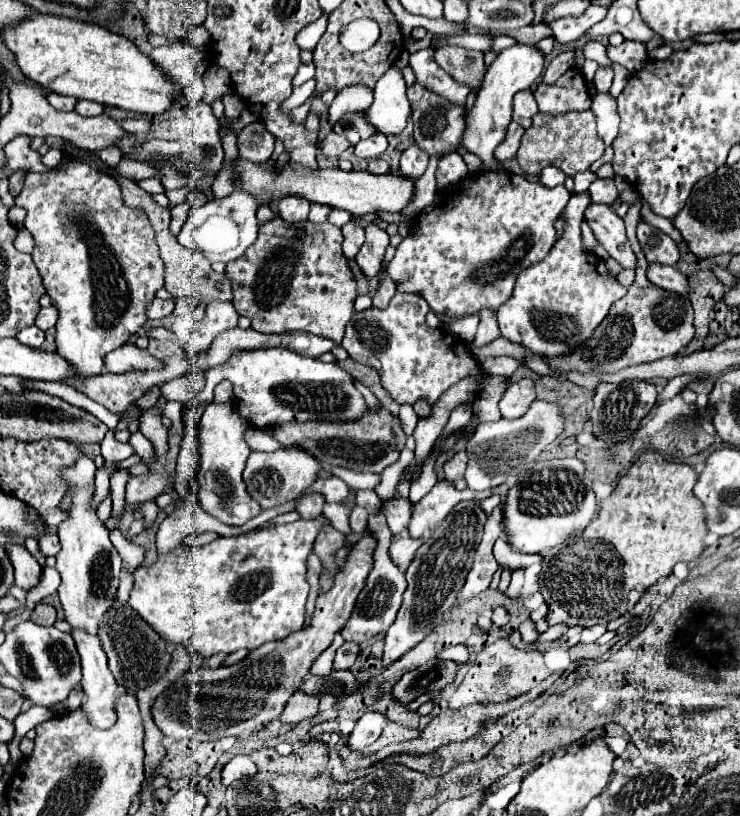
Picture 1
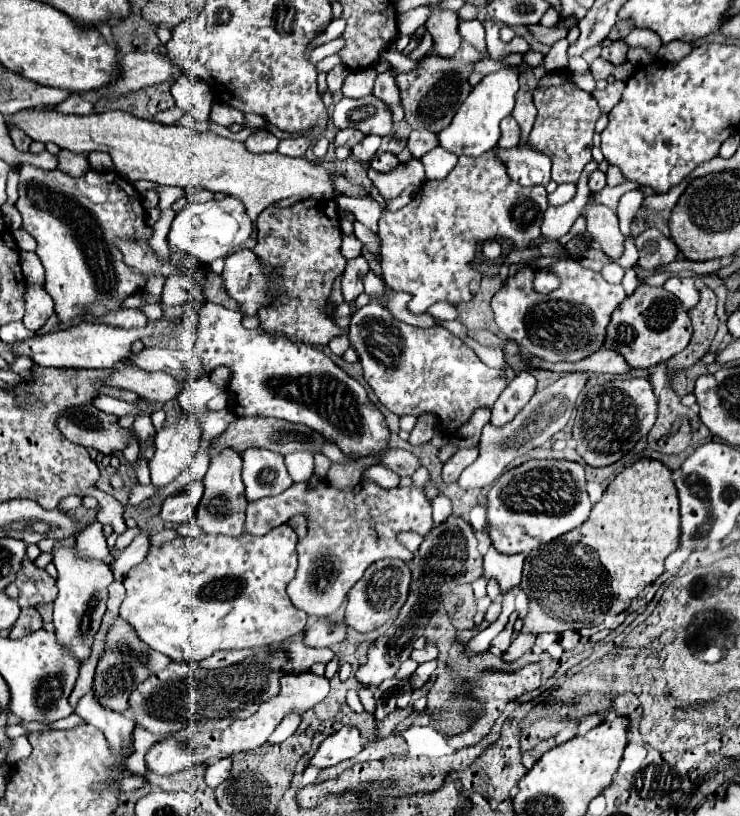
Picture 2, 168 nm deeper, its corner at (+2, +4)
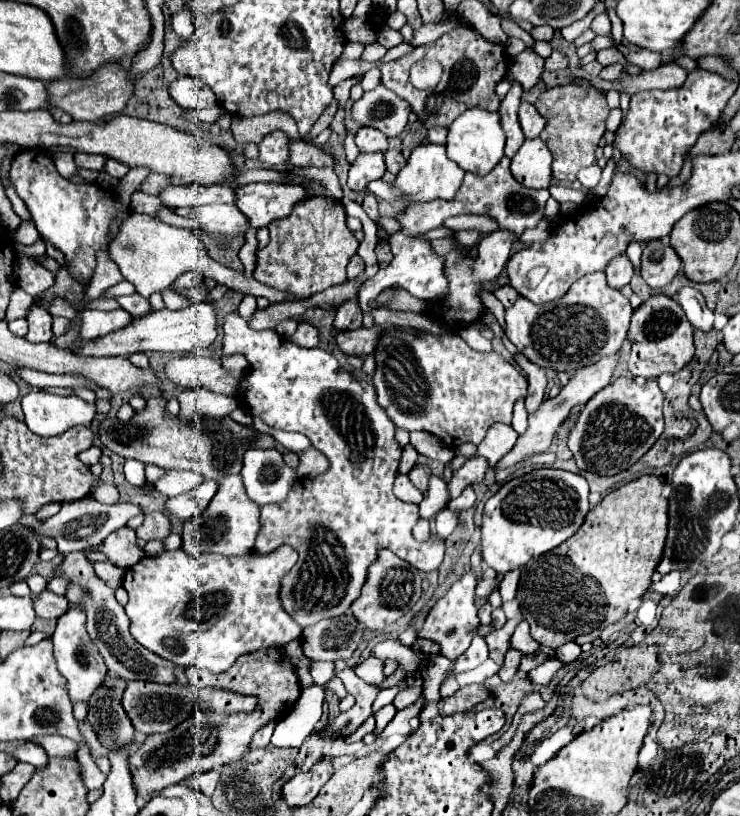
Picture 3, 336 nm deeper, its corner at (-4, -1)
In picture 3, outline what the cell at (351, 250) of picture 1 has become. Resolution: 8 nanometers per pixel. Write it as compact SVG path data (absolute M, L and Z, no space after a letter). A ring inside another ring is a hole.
M354 255L354 257L350 259L348 267L346 267L348 279L350 279L350 281L352 281L352 279L356 279L358 275L362 275L362 271L364 271L364 261L362 261L358 255Z

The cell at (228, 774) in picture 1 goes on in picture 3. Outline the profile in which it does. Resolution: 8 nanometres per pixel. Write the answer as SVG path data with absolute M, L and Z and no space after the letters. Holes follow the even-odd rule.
M212 769L212 771L204 771L204 773L194 775L194 785L198 791L202 791L204 795L210 797L218 785L218 779L220 779L220 771Z

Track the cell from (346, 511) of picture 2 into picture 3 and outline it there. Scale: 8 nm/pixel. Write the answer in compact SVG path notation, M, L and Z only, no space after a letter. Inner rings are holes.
M228 313L226 319L224 319L224 339L222 339L222 355L244 355L248 359L248 369L242 377L242 383L238 387L238 401L240 401L240 407L244 407L250 415L256 415L260 417L266 425L274 427L274 429L282 429L282 431L298 431L298 433L304 433L312 445L322 451L328 461L330 461L330 469L314 479L304 479L302 481L302 487L300 483L290 491L290 495L286 497L286 501L282 503L276 503L276 505L262 505L260 507L260 533L258 533L258 539L256 539L256 551L258 553L270 553L272 549L288 543L292 545L300 559L296 563L296 567L292 569L292 573L288 573L284 579L282 579L282 591L280 591L280 599L282 599L282 605L288 613L292 613L292 619L302 625L302 627L308 627L308 625L316 625L318 621L322 619L330 619L330 617L338 617L338 615L344 615L352 601L360 595L360 589L366 581L366 575L368 575L368 567L372 565L372 561L376 561L380 549L390 549L392 553L400 555L404 561L408 561L410 565L414 565L416 569L422 569L422 571L434 571L440 567L442 563L442 557L444 557L444 543L440 543L438 539L428 539L426 543L416 543L416 539L412 537L412 529L414 525L418 523L420 515L418 515L418 505L414 503L404 503L400 501L394 493L392 493L392 483L394 483L394 477L398 473L398 459L400 459L400 453L402 453L402 447L400 443L394 439L394 431L396 427L392 425L392 421L388 421L384 409L380 409L378 401L376 401L376 391L374 391L374 385L364 381L364 379L356 379L350 371L346 371L344 367L340 367L340 363L336 361L334 355L330 355L328 351L316 347L316 349L306 349L306 347L298 347L296 343L292 343L292 339L288 337L280 337L274 329L264 329L264 331L254 331L246 325L246 321L238 315L238 313Z

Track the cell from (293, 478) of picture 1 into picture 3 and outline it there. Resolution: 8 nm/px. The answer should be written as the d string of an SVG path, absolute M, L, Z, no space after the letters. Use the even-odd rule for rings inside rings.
M248 449L240 473L246 493L256 505L284 501L298 481L296 469L288 467L276 449Z

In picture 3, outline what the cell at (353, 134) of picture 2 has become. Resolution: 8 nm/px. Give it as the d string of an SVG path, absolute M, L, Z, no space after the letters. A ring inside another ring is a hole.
M360 127L356 131L356 145L358 145L360 153L374 153L374 151L386 151L388 149L386 137L372 127Z

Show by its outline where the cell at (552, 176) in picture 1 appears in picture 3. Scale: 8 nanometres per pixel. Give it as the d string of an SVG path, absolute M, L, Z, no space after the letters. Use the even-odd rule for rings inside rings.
M542 139L524 141L512 157L512 175L518 183L532 189L548 189L552 179L552 153Z

